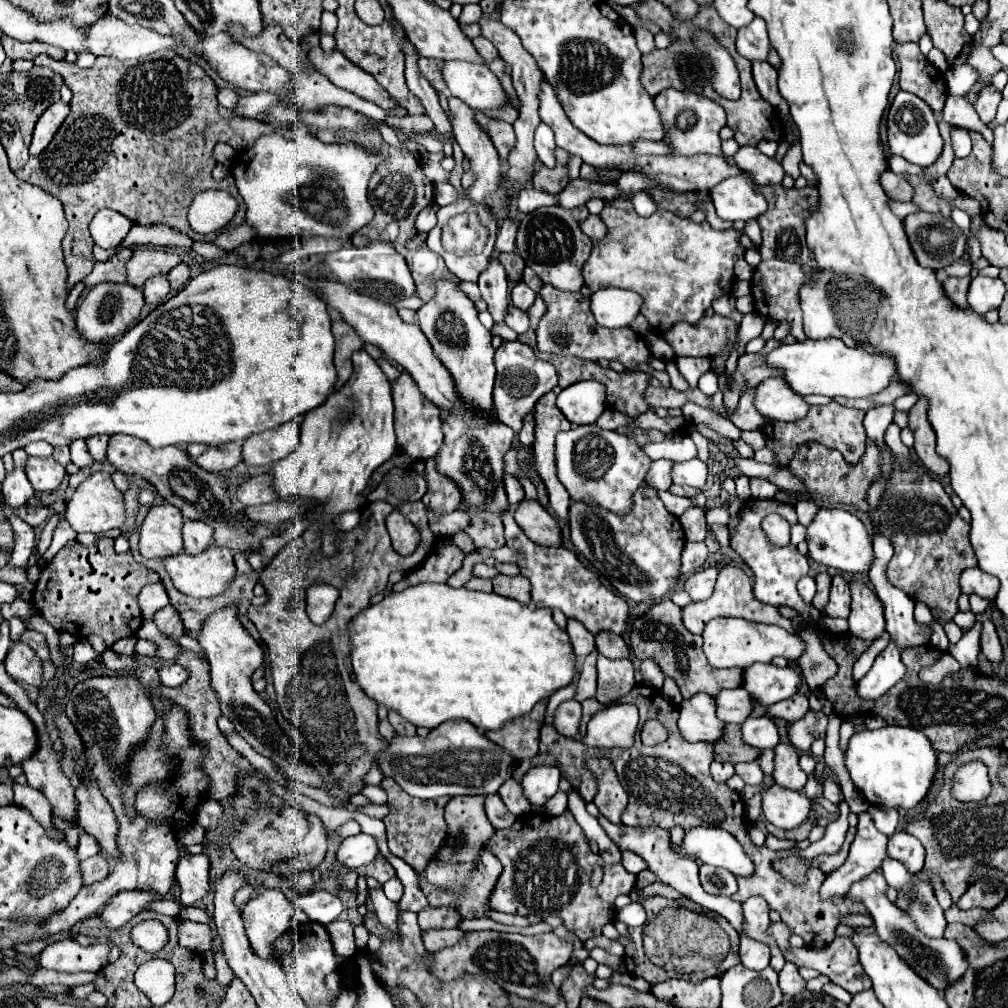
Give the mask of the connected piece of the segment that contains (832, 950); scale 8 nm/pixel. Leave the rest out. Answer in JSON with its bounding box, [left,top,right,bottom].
[768,922,872,994]

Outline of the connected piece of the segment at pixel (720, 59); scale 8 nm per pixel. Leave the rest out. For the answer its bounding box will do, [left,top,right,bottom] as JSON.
[694,34,740,100]

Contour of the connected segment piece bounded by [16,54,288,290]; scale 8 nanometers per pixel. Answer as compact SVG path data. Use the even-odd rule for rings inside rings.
M40 54L34 64L48 66L54 72L62 74L64 84L74 94L70 114L60 126L60 132L56 132L54 140L48 144L48 148L44 148L44 152L40 152L40 156L30 158L26 166L16 172L16 178L40 186L44 192L60 198L60 202L64 204L66 220L70 224L62 240L68 266L68 290L72 290L80 280L84 280L96 262L92 256L88 224L102 208L112 208L124 214L134 224L164 224L176 232L190 236L196 242L210 242L210 234L202 236L190 228L188 208L198 192L212 188L226 190L238 200L238 212L226 228L234 228L244 222L246 206L236 190L233 176L228 175L218 181L210 174L216 166L216 162L212 160L212 148L218 142L226 142L236 153L246 151L260 136L284 130L288 128L286 124L274 124L258 118L242 118L236 116L232 110L226 110L216 102L216 84L212 82L212 78L206 76L206 72L198 64L178 54L172 58L146 60L138 66L130 66L116 58L96 58L90 68L74 68L70 62L56 61L46 54Z

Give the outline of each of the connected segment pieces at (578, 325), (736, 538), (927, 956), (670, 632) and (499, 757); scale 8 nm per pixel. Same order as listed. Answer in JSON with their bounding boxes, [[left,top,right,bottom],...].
[[536,286,650,370],[728,498,818,622],[846,872,968,992],[628,596,742,698],[378,720,512,800]]

